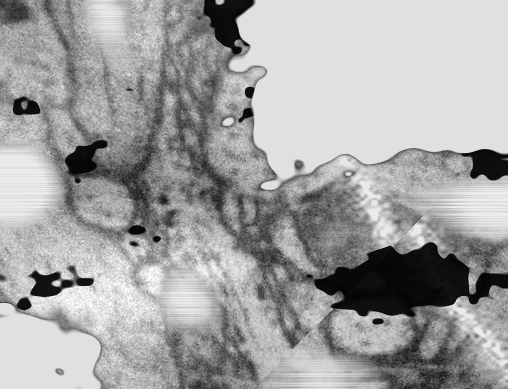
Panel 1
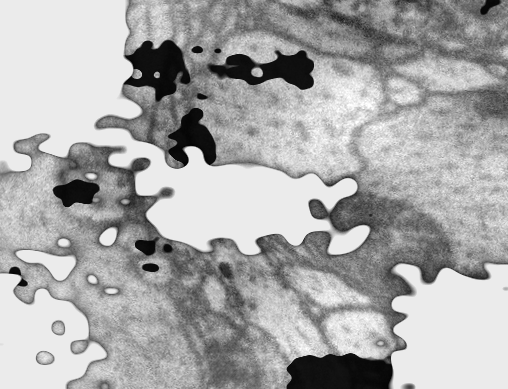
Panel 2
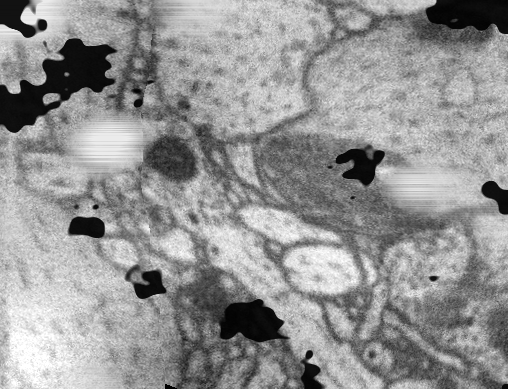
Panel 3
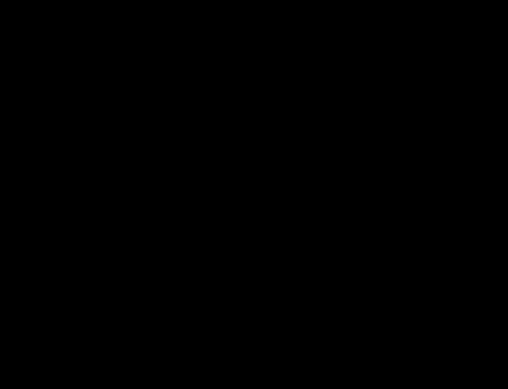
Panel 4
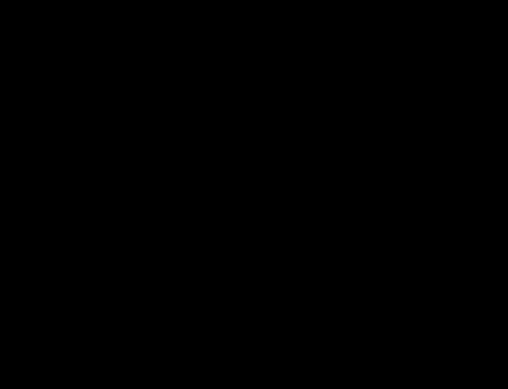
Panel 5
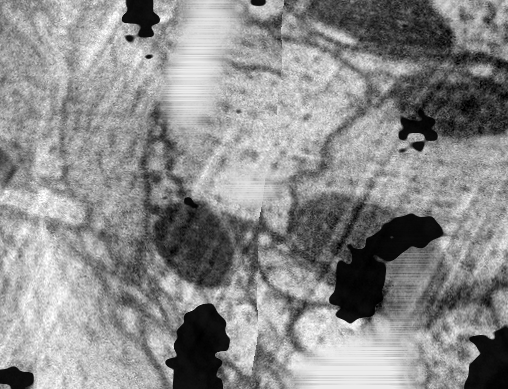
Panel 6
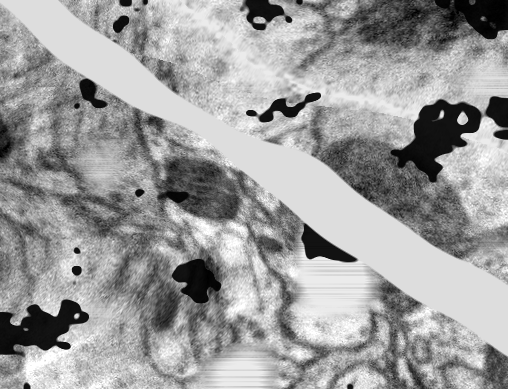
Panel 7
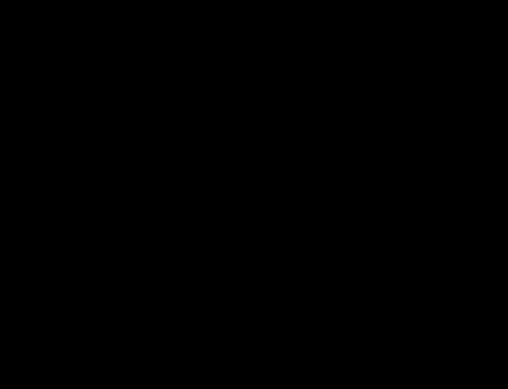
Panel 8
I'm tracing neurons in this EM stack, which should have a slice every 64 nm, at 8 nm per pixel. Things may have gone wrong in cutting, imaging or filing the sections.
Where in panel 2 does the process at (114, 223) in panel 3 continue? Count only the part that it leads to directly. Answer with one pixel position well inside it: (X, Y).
(132, 235)

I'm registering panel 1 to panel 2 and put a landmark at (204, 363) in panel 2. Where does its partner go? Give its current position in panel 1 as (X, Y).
(185, 378)

